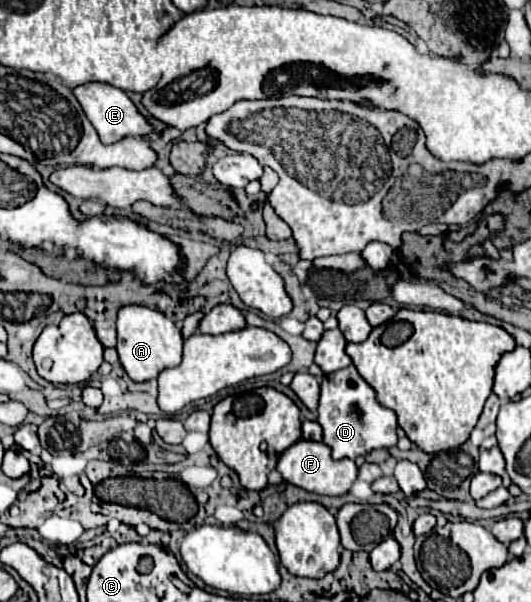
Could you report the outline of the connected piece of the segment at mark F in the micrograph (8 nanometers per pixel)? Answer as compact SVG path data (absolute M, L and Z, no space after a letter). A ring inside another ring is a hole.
M299 440L293 446L289 446L277 462L277 470L281 476L303 490L315 492L315 494L327 494L327 496L341 496L345 494L351 484L357 478L357 466L353 460L343 458L343 460L333 460L331 450L323 442L311 442L311 440Z

